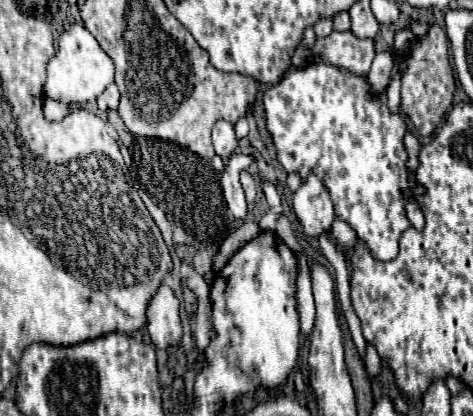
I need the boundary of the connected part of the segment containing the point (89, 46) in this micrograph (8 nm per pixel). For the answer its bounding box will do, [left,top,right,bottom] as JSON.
[45,24,115,104]

